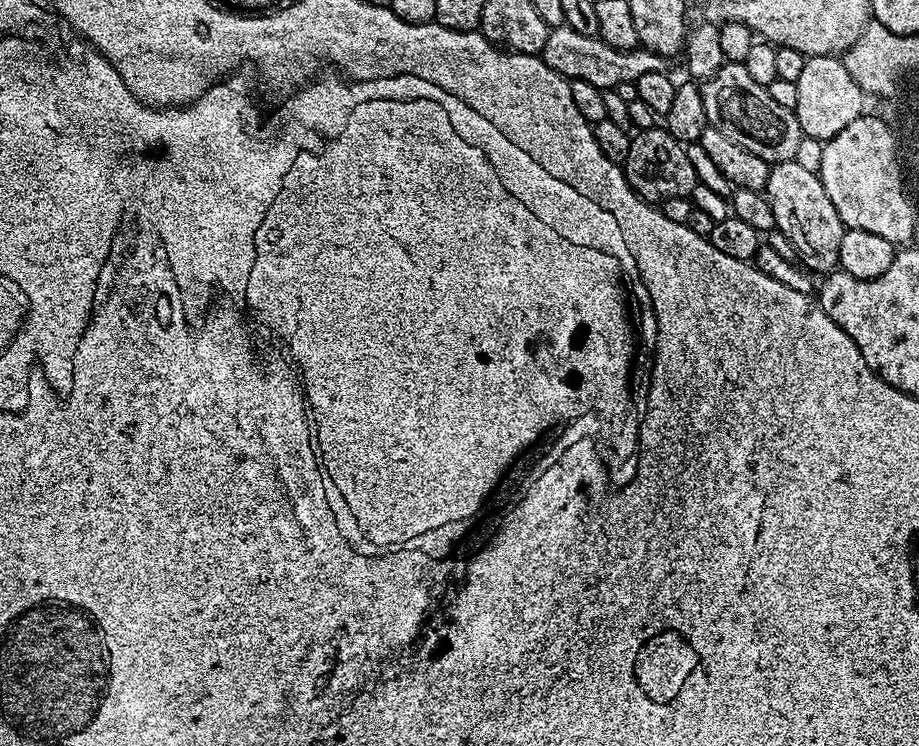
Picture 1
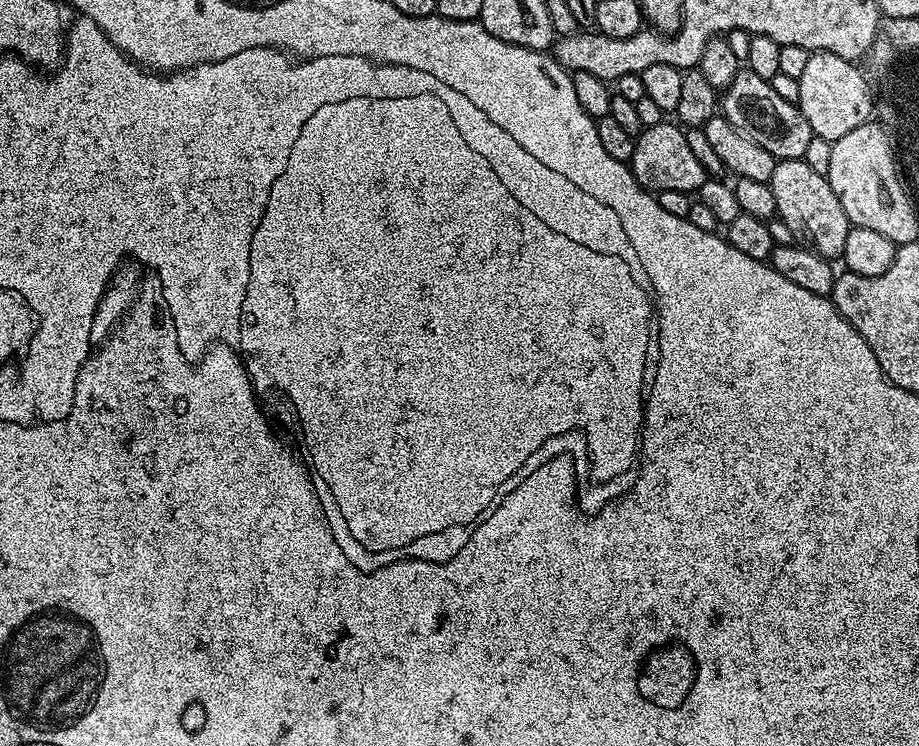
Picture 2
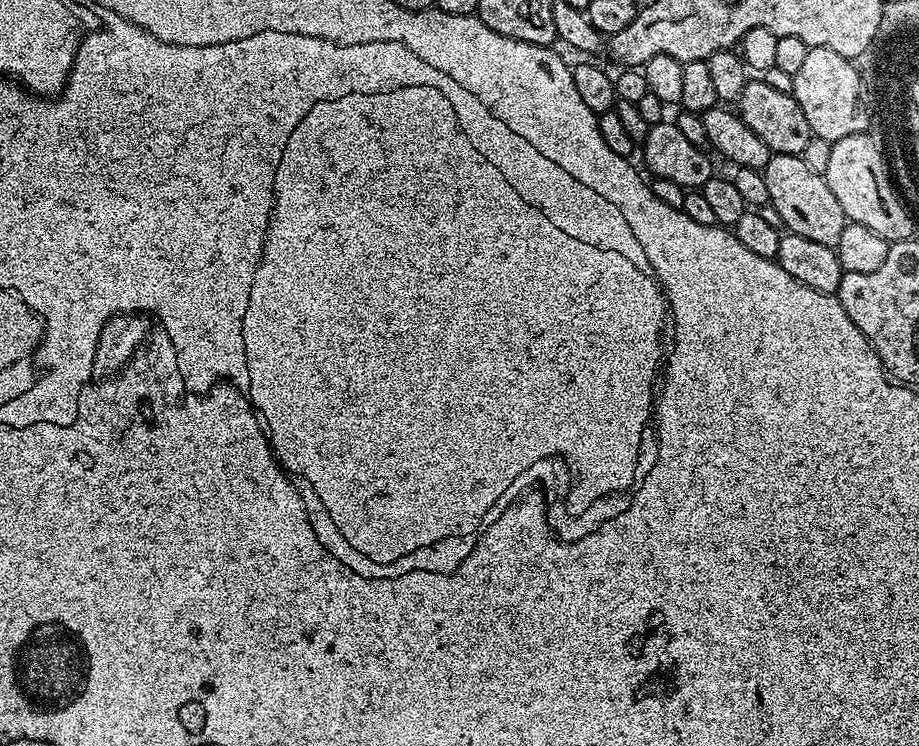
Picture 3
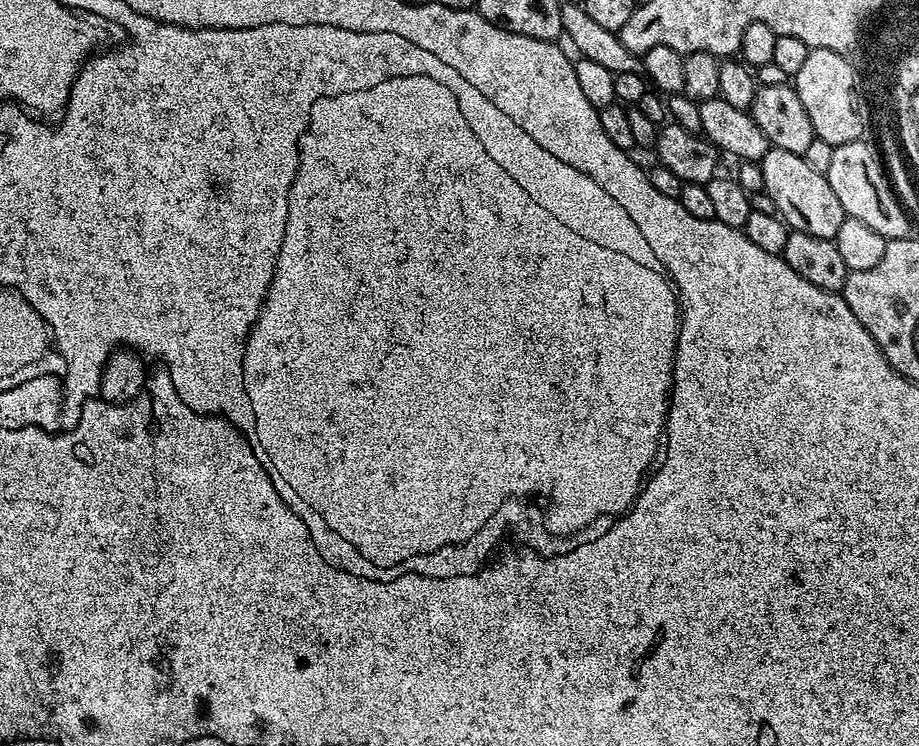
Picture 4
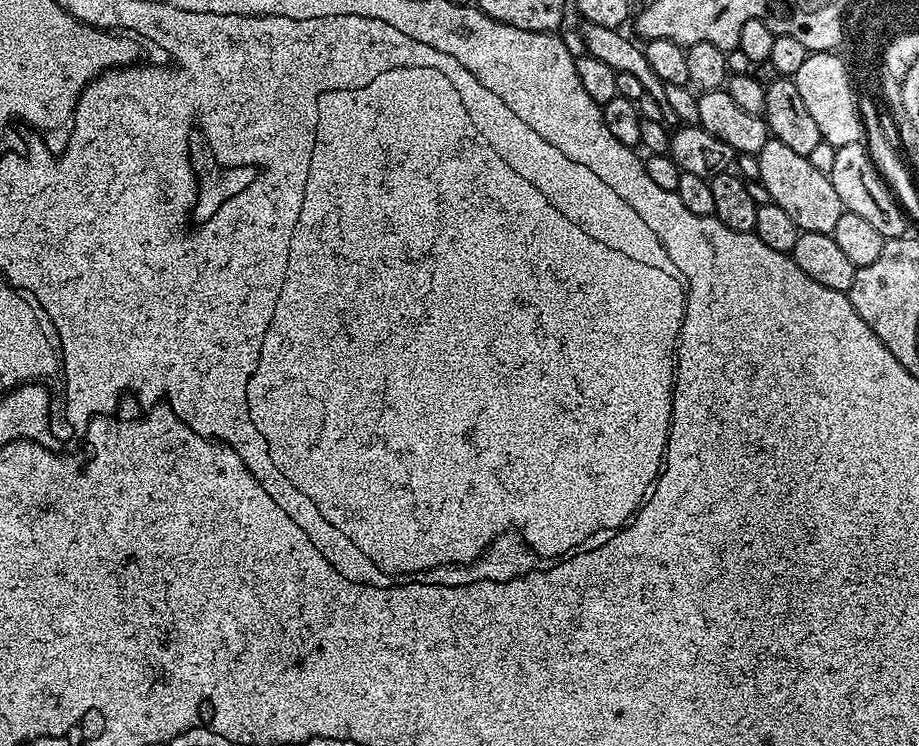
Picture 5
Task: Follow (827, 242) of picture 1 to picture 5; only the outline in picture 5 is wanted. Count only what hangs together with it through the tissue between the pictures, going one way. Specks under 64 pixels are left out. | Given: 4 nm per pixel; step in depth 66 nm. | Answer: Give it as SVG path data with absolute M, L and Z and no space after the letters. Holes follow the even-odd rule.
M770 138L766 146L758 153L760 157L760 179L769 191L771 203L782 206L790 218L794 218L801 232L831 233L838 226L838 218L844 213L842 198L838 198L832 185L831 176L822 174L822 170L814 170L807 156L796 154L788 146L775 138Z

